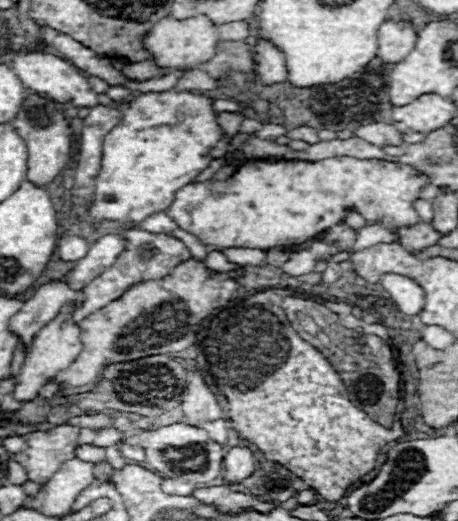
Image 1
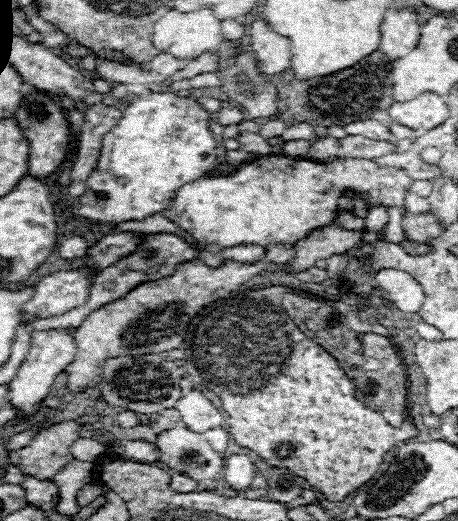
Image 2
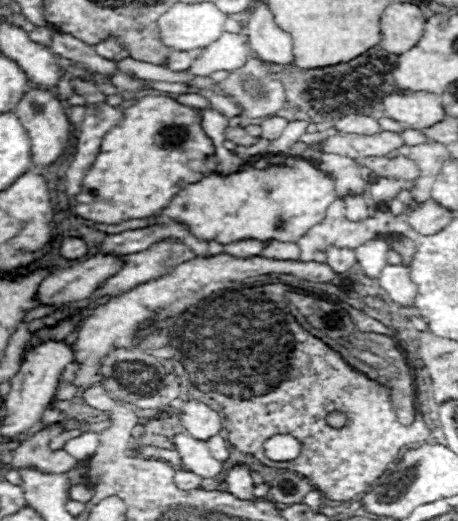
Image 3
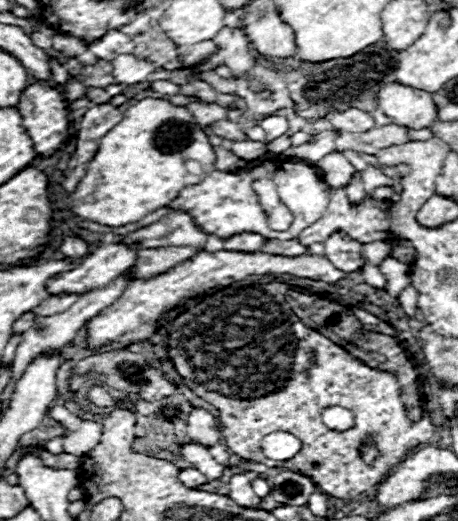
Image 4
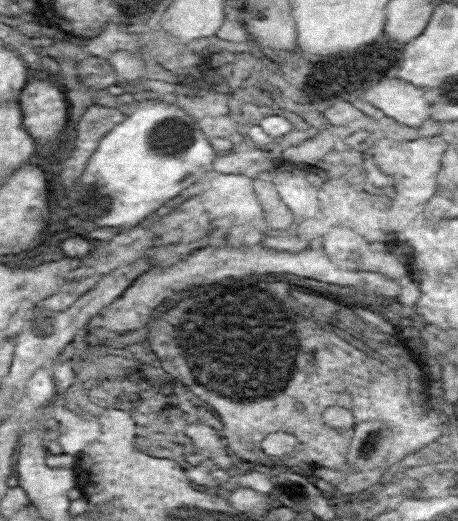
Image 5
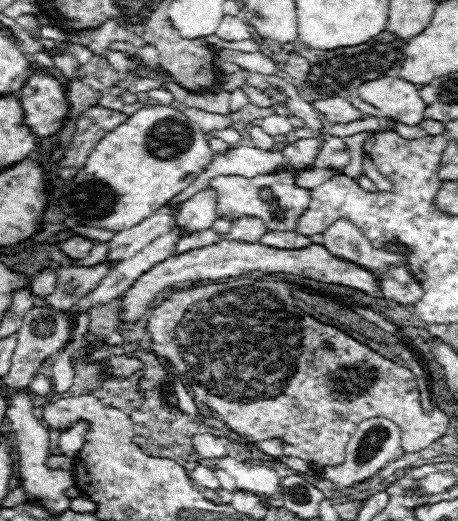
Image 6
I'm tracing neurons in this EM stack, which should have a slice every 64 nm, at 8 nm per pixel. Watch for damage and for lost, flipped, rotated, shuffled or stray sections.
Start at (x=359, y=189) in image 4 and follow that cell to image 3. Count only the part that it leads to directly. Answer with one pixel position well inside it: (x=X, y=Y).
(x=357, y=210)

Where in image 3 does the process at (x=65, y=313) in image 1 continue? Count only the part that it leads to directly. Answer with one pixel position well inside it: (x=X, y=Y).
(x=31, y=394)

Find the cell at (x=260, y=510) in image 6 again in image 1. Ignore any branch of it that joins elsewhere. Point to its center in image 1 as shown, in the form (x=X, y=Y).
(x=239, y=464)

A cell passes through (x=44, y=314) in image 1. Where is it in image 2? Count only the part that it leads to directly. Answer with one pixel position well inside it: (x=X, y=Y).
(x=56, y=294)

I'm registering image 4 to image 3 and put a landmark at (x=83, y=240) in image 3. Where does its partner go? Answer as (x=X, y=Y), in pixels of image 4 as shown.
(x=83, y=240)

